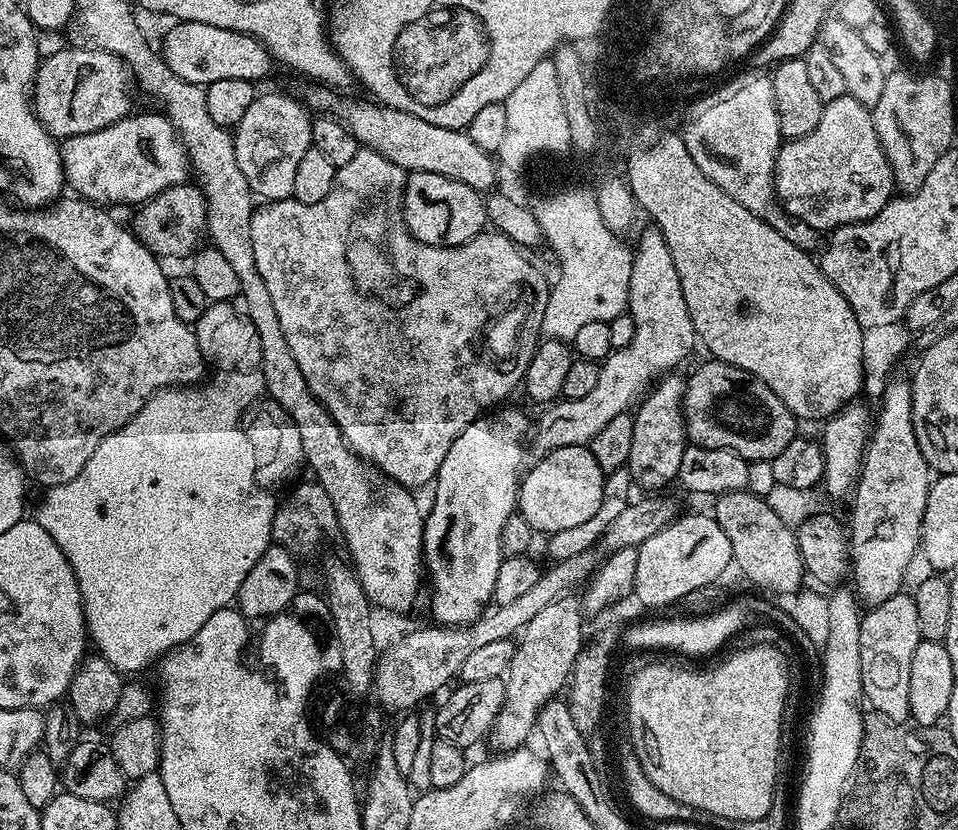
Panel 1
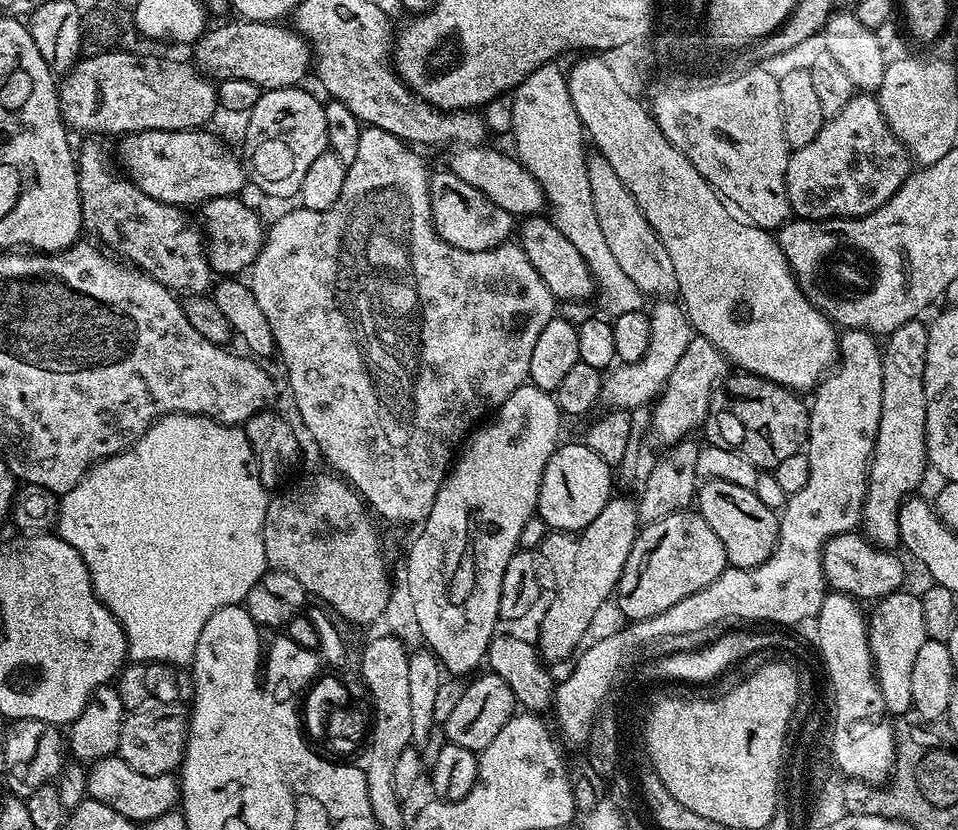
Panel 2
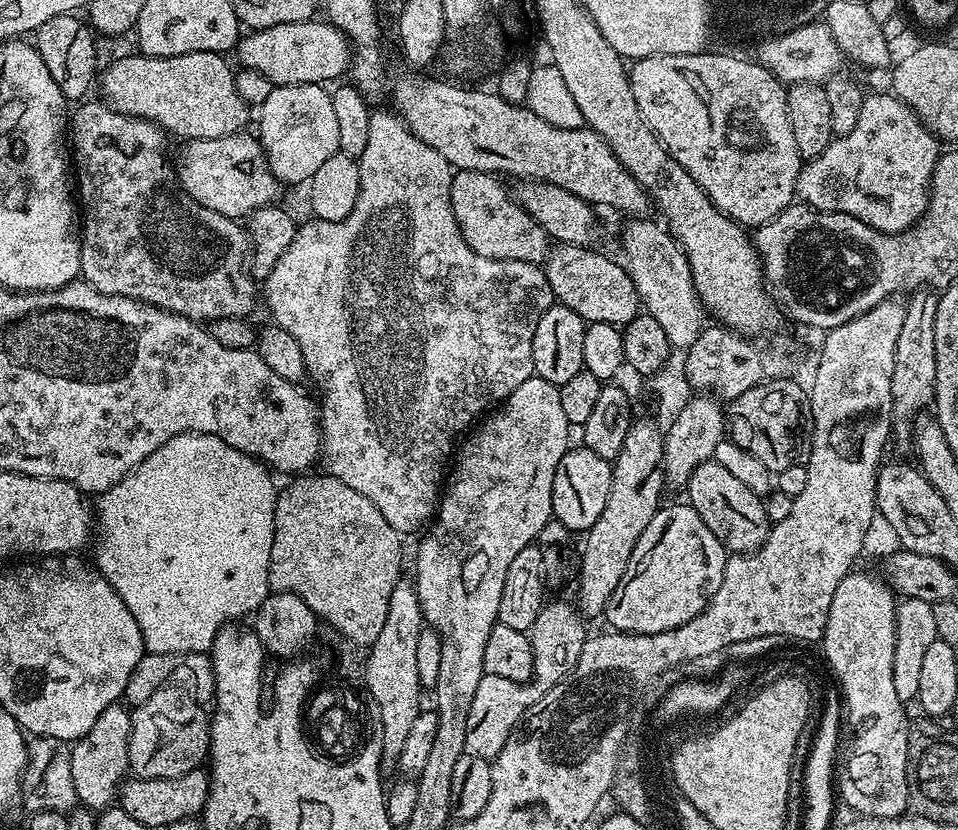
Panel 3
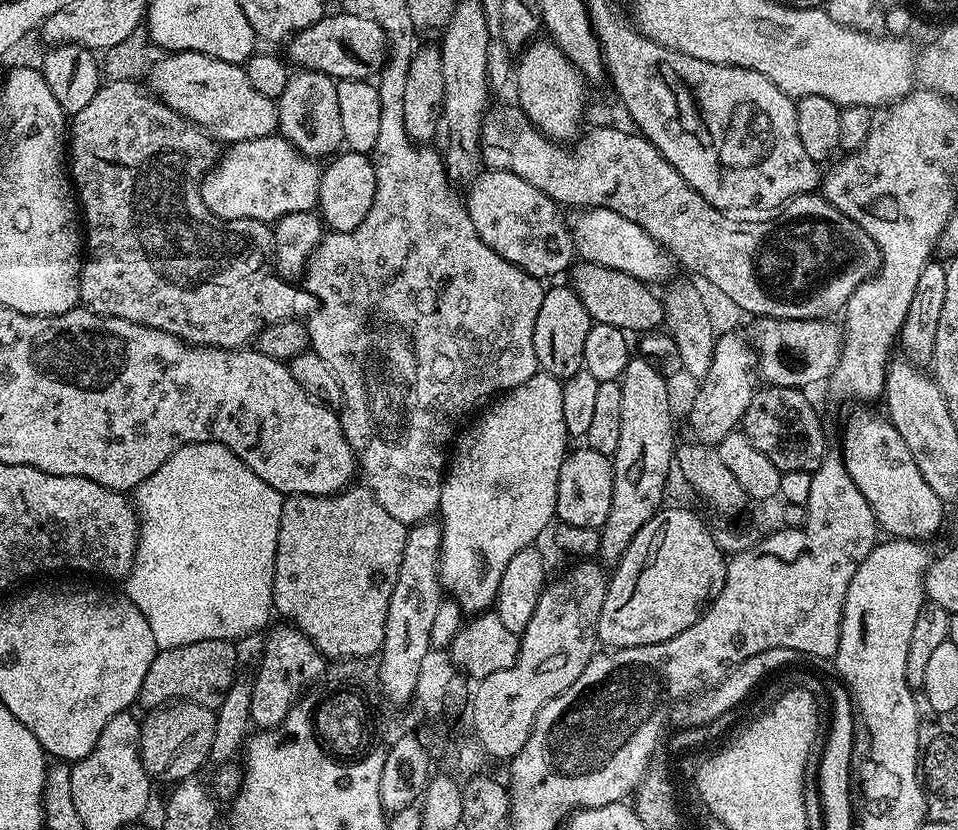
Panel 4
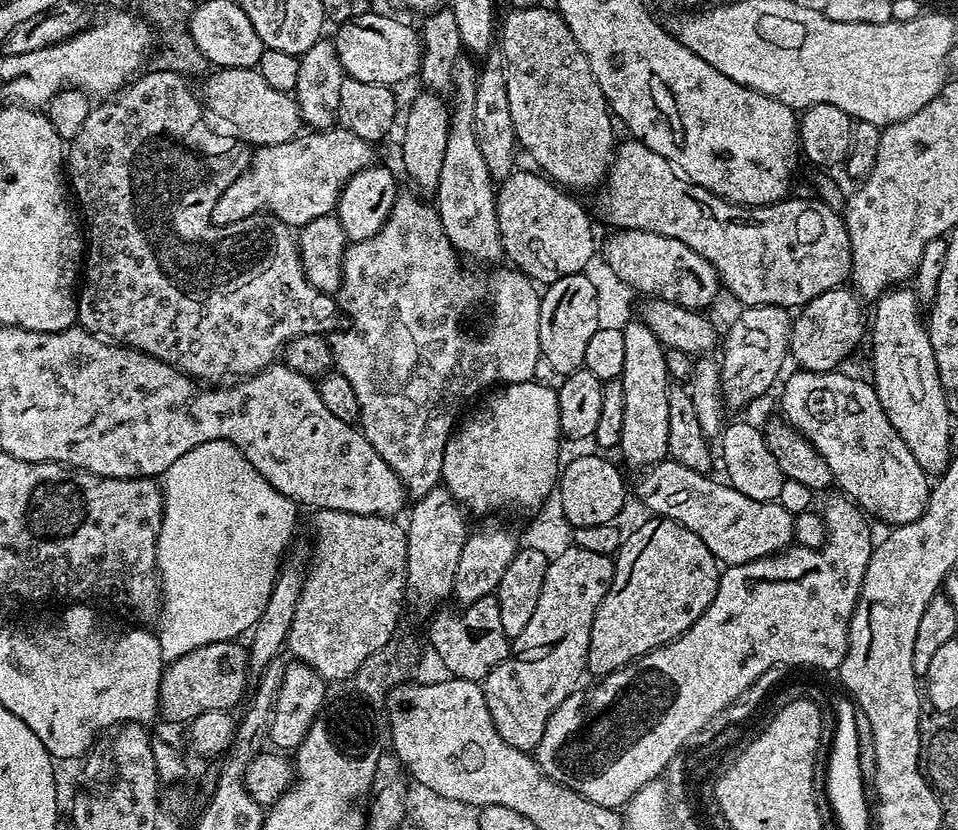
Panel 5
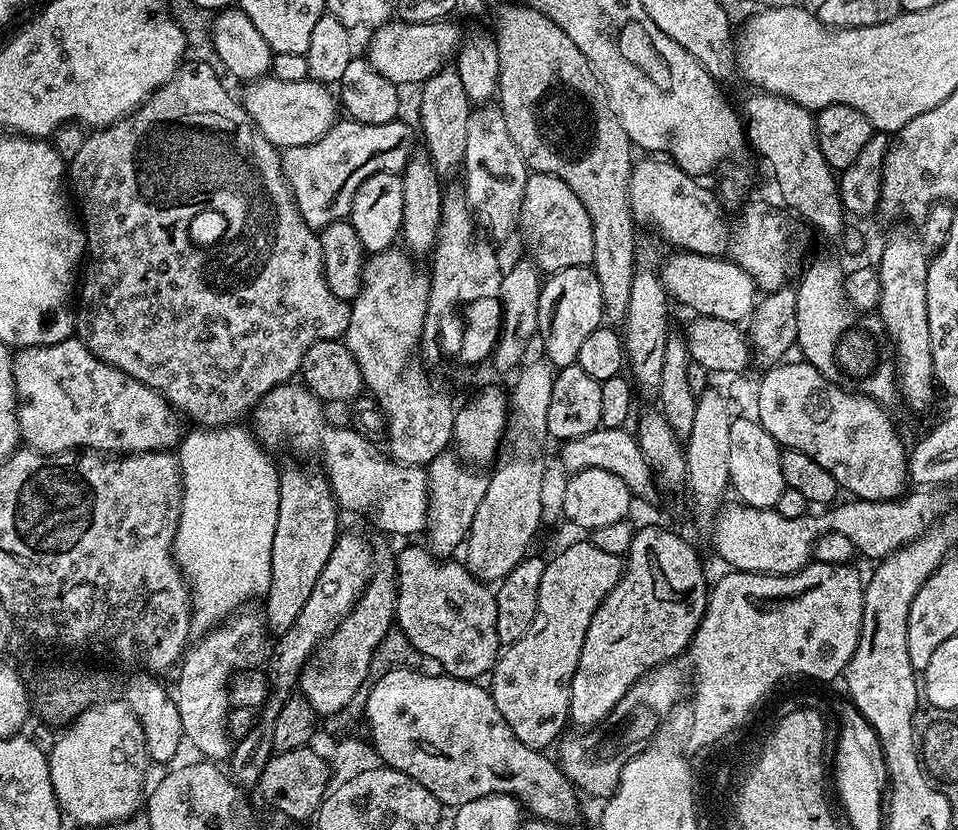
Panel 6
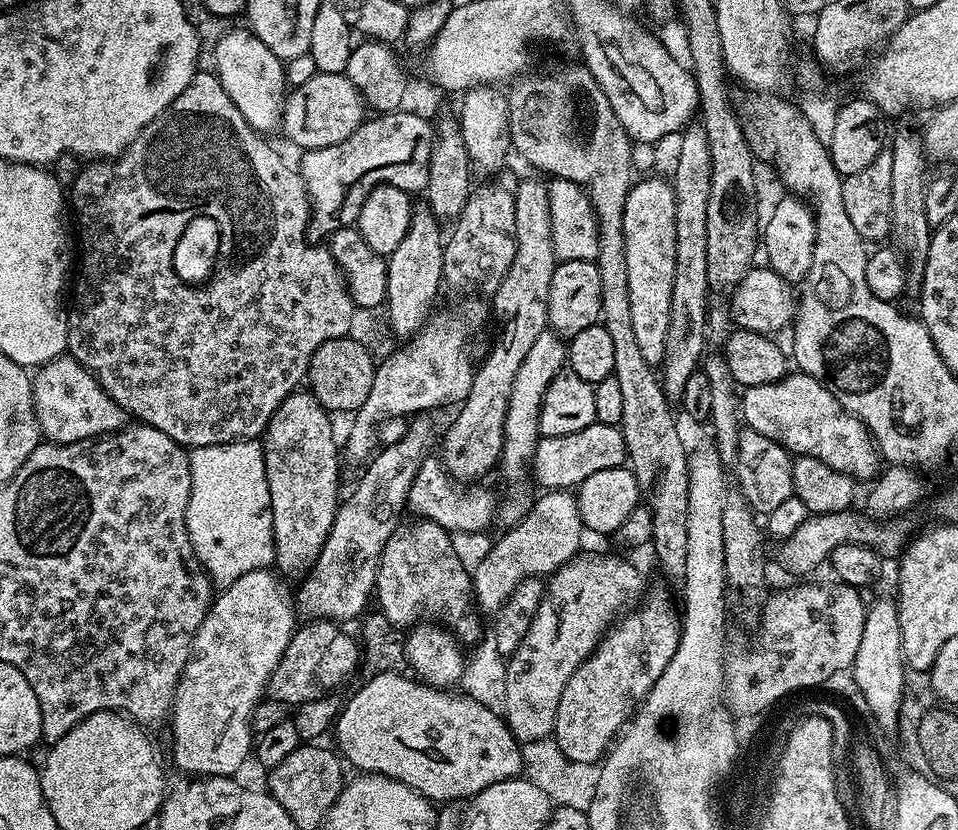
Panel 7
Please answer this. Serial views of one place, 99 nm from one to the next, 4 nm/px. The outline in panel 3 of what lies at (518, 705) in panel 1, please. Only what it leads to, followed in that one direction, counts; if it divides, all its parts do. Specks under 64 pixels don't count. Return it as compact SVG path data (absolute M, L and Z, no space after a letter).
M633 419L630 434L626 434L626 443L622 454L612 464L612 485L606 497L606 506L598 514L598 522L590 526L583 537L584 550L580 555L580 604L578 608L585 617L591 618L605 611L622 578L626 566L630 563L630 554L642 538L642 530L650 526L650 518L662 507L660 495L666 491L663 462L664 435L662 428L652 420Z

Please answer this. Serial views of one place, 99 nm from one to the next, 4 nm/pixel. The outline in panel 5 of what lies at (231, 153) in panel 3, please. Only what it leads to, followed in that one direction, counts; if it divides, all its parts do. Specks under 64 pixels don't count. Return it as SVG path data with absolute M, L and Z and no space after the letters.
M343 126L312 130L307 134L295 136L290 142L257 147L252 153L252 161L245 172L230 186L226 186L218 202L214 202L212 223L221 228L230 226L242 218L250 218L255 212L270 212L289 228L299 230L306 222L314 222L314 218L333 215L338 198L349 178L362 168L373 167L374 148L362 138L358 138L358 134L354 134L349 128Z

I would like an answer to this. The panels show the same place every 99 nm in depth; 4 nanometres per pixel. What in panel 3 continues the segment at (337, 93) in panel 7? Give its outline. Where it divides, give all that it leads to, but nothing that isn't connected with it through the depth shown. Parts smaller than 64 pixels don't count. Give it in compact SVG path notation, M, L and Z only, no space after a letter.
M196 52L178 54L177 57L150 57L130 54L121 60L112 60L109 68L103 69L98 88L104 91L103 99L111 104L115 112L149 120L163 128L165 133L181 136L181 141L205 140L232 136L245 127L250 109L234 87L236 72L218 52Z

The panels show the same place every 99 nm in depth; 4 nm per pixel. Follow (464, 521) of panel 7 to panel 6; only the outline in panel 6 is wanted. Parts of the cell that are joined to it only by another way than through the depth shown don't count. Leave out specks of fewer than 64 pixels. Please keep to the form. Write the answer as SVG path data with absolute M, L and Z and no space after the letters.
M289 382L287 384L279 384L274 386L274 390L270 390L270 394L266 394L256 404L256 407L252 409L250 413L250 421L252 420L252 426L250 426L250 432L256 437L256 441L259 442L261 448L267 450L269 453L275 454L279 448L285 448L288 452L293 452L296 456L320 456L322 465L322 471L328 478L328 485L332 488L332 496L336 499L337 505L341 509L344 508L348 512L372 512L376 511L376 524L384 532L389 532L392 536L412 536L415 532L423 533L428 523L428 474L423 467L414 464L402 464L391 458L389 458L377 445L370 443L361 432L356 431L355 427L347 426L348 428L339 428L336 424L331 424L330 421L324 417L325 405L321 403L315 396L313 396L308 388L300 382Z

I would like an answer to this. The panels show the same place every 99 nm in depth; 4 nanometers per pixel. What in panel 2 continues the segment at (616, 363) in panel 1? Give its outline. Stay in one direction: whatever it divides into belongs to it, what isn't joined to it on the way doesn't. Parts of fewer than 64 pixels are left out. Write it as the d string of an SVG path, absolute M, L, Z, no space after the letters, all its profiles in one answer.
M660 300L653 310L650 310L650 342L645 356L636 362L621 363L613 367L604 376L604 385L600 391L601 405L609 409L622 408L631 410L644 405L651 405L664 391L670 374L674 374L674 366L678 366L678 358L686 354L686 346L690 346L694 335L692 323L681 305L672 300Z

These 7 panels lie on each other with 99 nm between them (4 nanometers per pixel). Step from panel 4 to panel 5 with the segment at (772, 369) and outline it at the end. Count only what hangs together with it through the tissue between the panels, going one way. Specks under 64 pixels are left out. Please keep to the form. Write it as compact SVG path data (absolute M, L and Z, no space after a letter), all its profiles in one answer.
M848 286L831 288L826 290L826 294L818 294L818 298L799 309L798 315L792 320L788 344L791 359L796 359L800 363L797 365L806 372L831 372L839 369L843 365L840 363L861 340L863 332L865 335L863 306L861 297Z

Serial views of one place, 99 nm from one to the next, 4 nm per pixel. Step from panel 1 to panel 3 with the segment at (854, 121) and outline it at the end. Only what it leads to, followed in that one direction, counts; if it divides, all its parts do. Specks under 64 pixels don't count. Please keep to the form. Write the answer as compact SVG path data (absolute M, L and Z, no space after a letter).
M891 91L865 95L858 126L850 134L835 137L813 160L804 160L800 166L796 196L803 203L823 212L850 214L879 232L903 234L928 209L934 166L942 155L941 141L921 122L910 106L906 106Z

